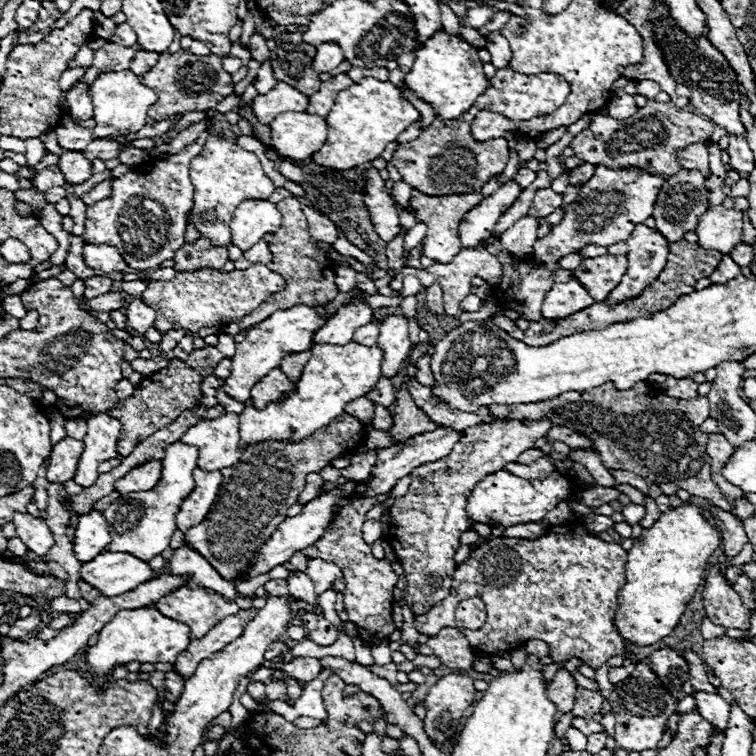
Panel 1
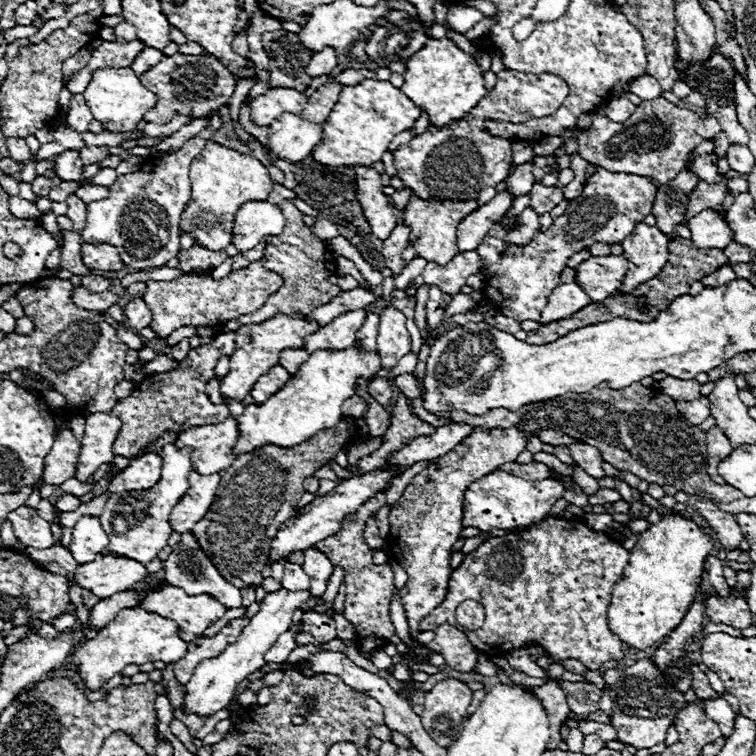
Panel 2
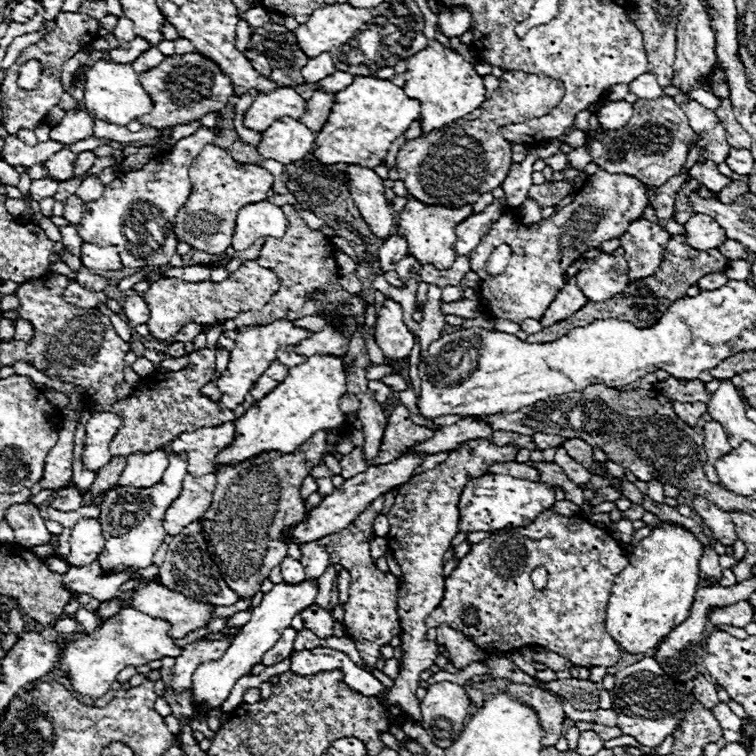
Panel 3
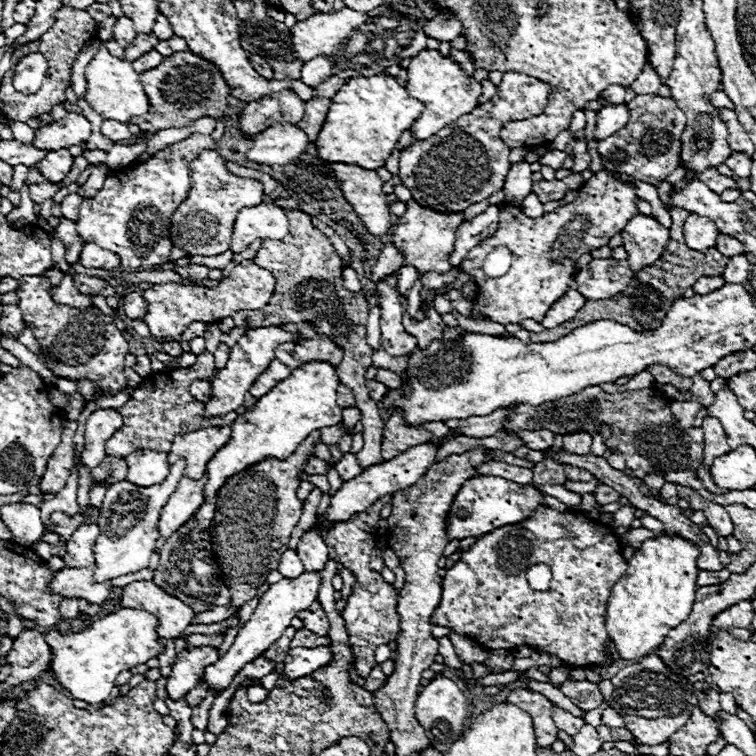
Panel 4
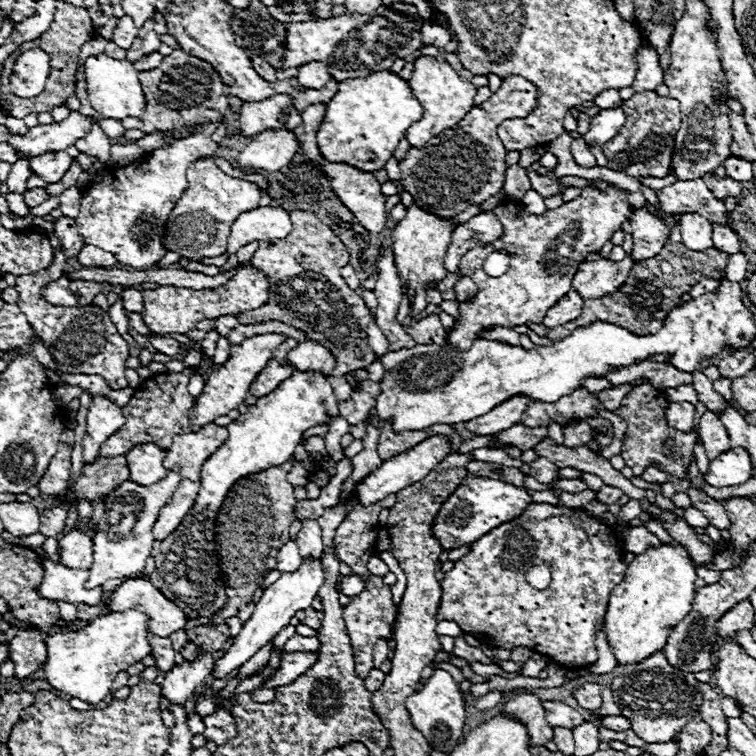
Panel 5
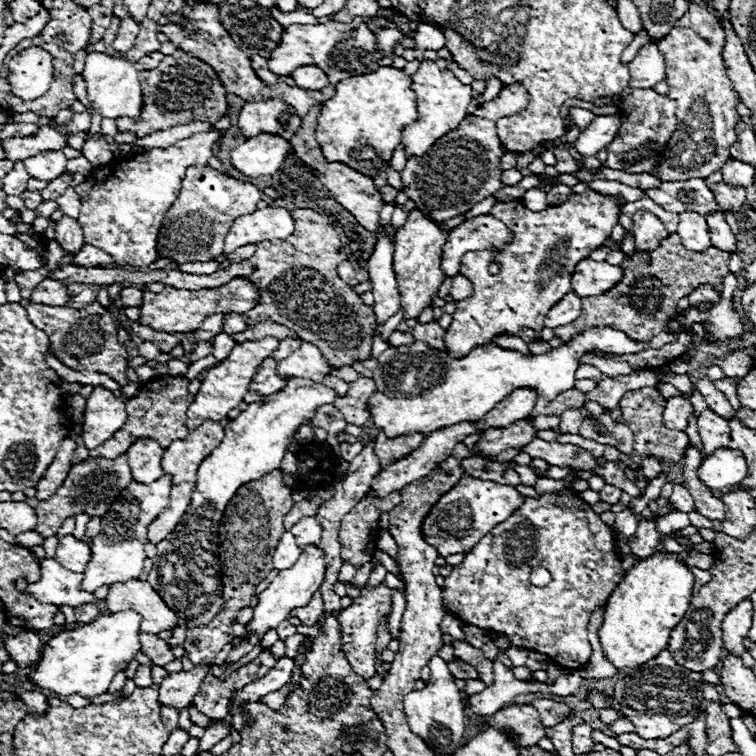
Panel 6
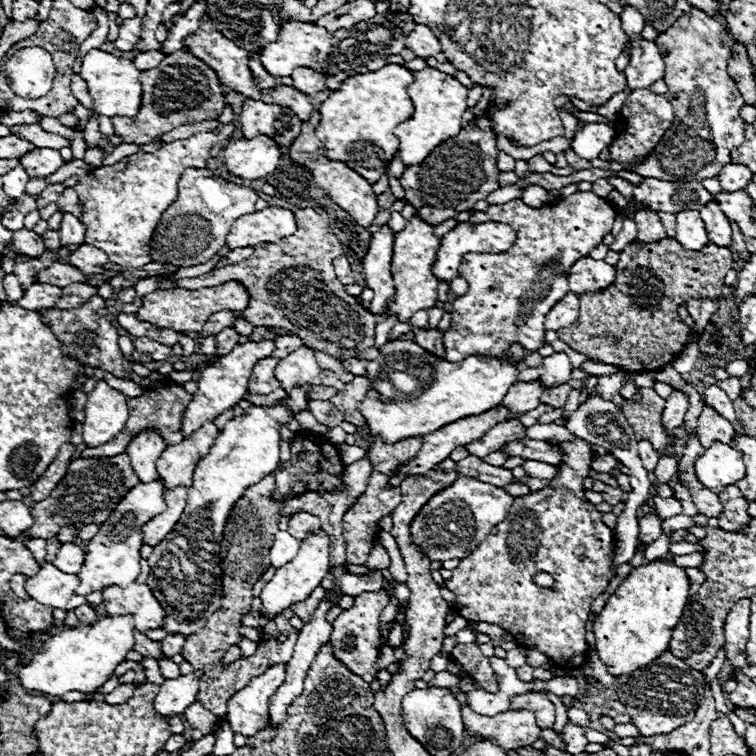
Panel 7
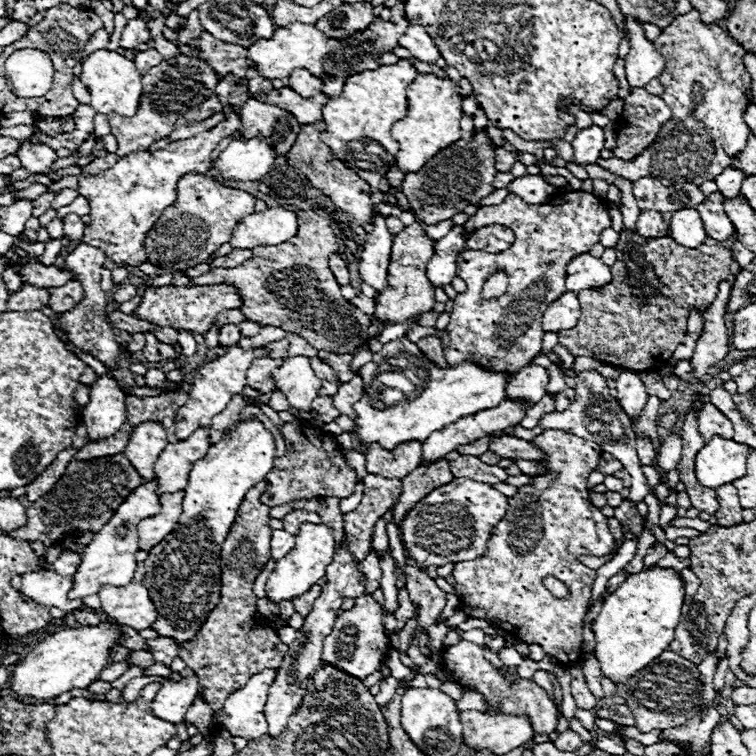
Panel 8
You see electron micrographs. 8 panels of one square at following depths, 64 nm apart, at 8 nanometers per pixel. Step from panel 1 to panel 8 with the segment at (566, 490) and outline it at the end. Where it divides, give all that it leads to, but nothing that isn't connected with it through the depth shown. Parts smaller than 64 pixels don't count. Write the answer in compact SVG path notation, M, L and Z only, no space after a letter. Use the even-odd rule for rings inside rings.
M454 478L452 482L434 488L424 496L400 522L402 546L408 556L422 568L444 566L448 562L476 560L488 550L492 528L502 520L508 498L496 492L490 484L470 478Z

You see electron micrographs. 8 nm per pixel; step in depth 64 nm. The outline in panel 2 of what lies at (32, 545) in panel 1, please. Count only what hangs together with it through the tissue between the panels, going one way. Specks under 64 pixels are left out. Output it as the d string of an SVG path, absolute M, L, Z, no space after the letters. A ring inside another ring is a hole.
M20 506L8 514L8 522L14 528L14 534L22 546L32 548L50 548L54 544L54 536L50 532L50 524L38 516L36 510L28 506Z

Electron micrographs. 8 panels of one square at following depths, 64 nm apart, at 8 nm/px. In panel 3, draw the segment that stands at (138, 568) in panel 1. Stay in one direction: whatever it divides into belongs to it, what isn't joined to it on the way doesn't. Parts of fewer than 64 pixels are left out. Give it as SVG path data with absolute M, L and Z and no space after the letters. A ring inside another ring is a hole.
M96 560L84 568L68 568L68 572L62 574L62 582L68 592L88 594L88 596L96 598L98 602L108 602L110 598L116 596L116 590L124 582L130 580L130 574L132 574L132 570L116 574L116 576L102 576L100 564Z

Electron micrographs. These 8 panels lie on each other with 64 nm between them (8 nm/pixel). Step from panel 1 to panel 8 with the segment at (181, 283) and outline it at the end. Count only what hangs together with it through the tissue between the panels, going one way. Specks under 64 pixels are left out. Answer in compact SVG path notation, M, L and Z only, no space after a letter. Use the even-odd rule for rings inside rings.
M212 284L212 286L152 286L144 292L140 306L134 310L134 316L156 326L170 326L176 330L190 330L196 334L206 334L216 314L222 310L240 308L242 300L236 294L234 286Z

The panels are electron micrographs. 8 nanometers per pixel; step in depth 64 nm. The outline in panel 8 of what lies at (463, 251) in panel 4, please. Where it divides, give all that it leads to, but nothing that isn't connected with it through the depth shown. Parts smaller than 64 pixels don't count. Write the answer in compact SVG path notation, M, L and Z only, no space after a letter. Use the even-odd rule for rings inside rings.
M454 226L444 238L434 244L434 254L426 264L426 278L432 286L440 288L452 282L456 276L456 256L464 246L464 230L462 226ZM488 226L470 234L468 248L480 248L486 252L502 252L512 244L512 240L514 240L514 234L510 228Z

